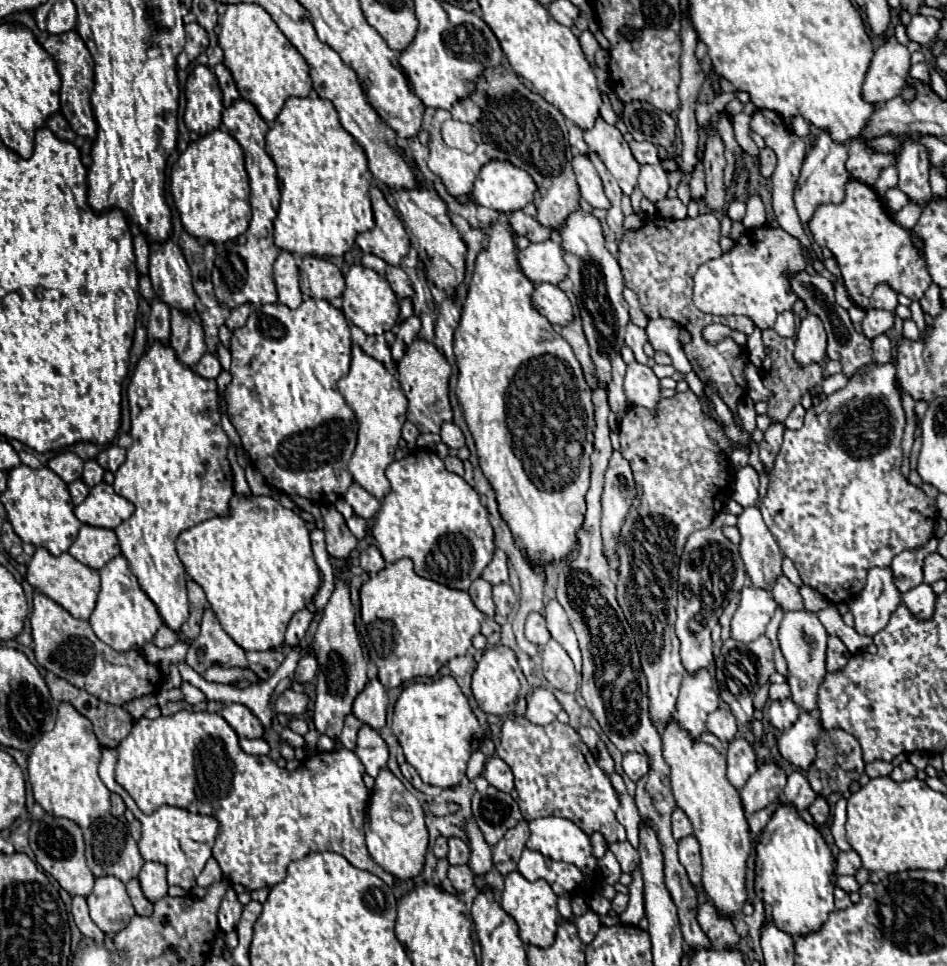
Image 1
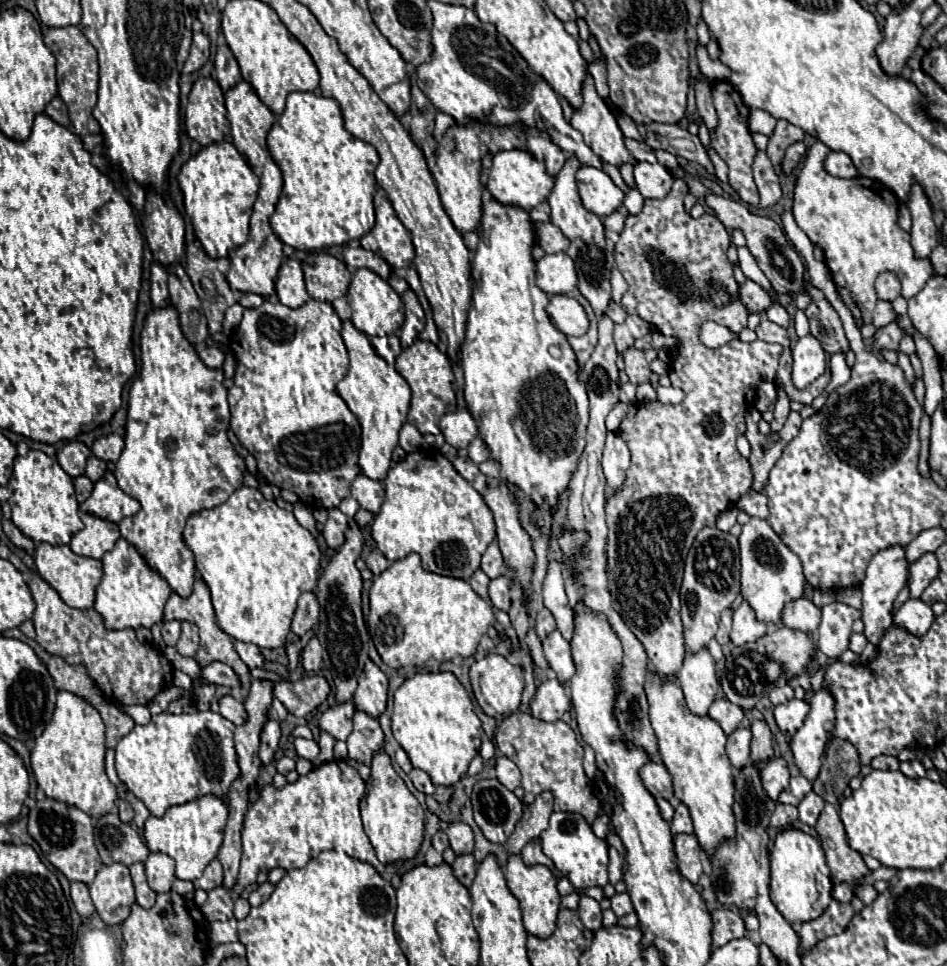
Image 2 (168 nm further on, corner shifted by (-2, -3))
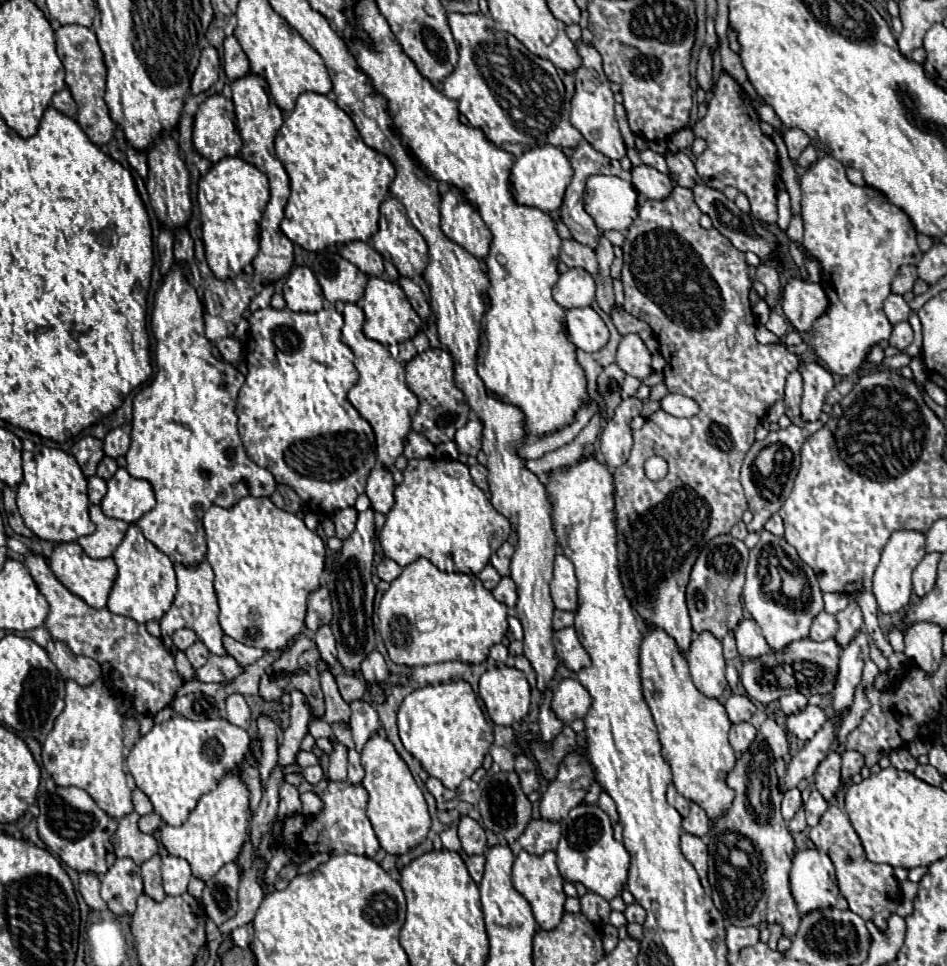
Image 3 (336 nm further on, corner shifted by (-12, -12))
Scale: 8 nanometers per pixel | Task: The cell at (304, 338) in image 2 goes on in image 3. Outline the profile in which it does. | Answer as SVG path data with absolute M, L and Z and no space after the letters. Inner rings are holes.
M271 306L255 310L249 318L247 366L249 374L239 390L235 414L241 418L239 434L247 456L261 468L267 468L277 482L291 486L315 514L331 516L337 510L353 508L359 494L365 492L365 480L377 466L373 428L347 400L347 392L355 386L359 372L353 364L355 356L341 342L343 316L335 308L319 312L293 312L289 308L275 310Z

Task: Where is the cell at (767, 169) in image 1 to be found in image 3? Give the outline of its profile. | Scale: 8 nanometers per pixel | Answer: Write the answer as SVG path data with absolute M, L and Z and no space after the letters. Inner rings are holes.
M791 128L791 130L783 136L783 140L785 140L785 144L787 144L787 150L789 150L791 160L797 160L799 154L803 152L803 148L811 144L809 136L807 136L803 130L799 130L799 128Z

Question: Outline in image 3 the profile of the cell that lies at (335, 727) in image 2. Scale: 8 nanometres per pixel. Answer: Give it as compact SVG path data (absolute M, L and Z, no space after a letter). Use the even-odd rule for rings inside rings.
M329 670L321 672L321 690L325 694L325 706L327 706L325 720L329 724L333 724L333 722L349 722L349 716L351 716L349 704L341 698L335 676Z

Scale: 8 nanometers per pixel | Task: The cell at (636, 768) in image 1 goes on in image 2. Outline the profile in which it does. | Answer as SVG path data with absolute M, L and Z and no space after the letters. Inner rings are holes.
M653 761L645 763L639 769L639 777L643 781L643 785L647 787L647 791L651 795L661 795L665 799L673 797L673 787L671 787L671 775L667 773L667 769L663 765L657 765Z

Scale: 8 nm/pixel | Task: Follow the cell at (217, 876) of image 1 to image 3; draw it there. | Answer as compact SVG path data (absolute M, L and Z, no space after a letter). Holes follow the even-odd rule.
M235 862L225 864L209 882L201 894L201 904L205 906L207 918L213 924L223 924L237 912L237 888L239 888L239 868Z

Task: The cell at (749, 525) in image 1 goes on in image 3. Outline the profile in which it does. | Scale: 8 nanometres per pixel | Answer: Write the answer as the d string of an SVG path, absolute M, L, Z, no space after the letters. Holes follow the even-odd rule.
M763 532L759 544L751 550L751 558L749 558L749 566L747 566L747 582L745 582L745 588L743 588L743 602L745 602L745 608L749 610L749 614L753 616L753 620L759 624L759 628L761 628L767 644L771 646L771 650L781 652L781 650L785 650L785 646L787 646L789 642L795 642L795 640L801 640L801 638L807 638L807 636L809 636L809 626L811 626L813 618L823 610L823 598L821 598L821 596L823 596L823 594L821 594L821 590L819 590L819 584L817 584L817 578L815 578L813 570L799 560L797 550L795 550L791 544L787 544L785 538L779 538L779 536L773 536L773 534L769 534L769 532ZM767 544L779 544L781 550L783 550L791 560L797 560L797 566L805 572L805 576L807 576L807 580L809 580L809 588L811 588L809 608L803 608L803 610L797 610L797 608L795 608L795 610L793 610L793 608L783 606L783 604L777 604L775 600L771 600L771 598L765 596L765 592L763 592L763 588L761 588L761 576L759 576L759 556L761 556L761 552L763 552L763 548L765 548Z

